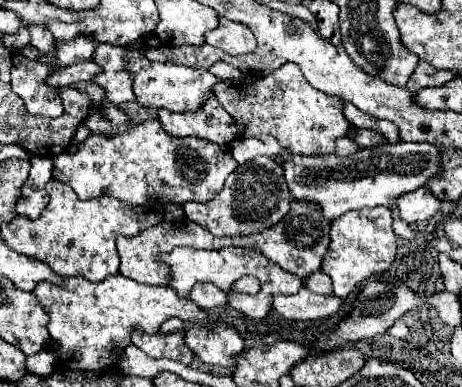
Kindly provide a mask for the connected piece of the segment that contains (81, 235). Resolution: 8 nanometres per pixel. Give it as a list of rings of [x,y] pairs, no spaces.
[[[51,180],[47,184],[49,204],[37,220],[25,216],[13,218],[9,224],[1,226],[1,238],[19,254],[35,256],[45,260],[53,272],[59,276],[83,276],[91,282],[99,282],[107,276],[119,274],[119,254],[115,248],[117,236],[135,236],[149,226],[159,224],[161,220],[179,220],[183,218],[181,204],[163,204],[161,206],[143,206],[135,208],[123,204],[115,198],[91,198],[87,202],[79,200],[69,184]]]

